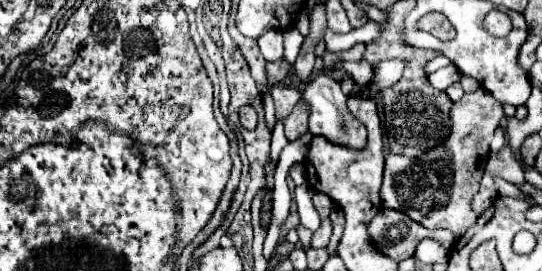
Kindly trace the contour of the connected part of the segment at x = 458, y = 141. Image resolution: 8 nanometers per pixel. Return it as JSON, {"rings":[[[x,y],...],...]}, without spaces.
{"rings":[[[484,88],[464,94],[452,106],[452,134],[448,142],[414,160],[392,152],[386,154],[384,182],[380,188],[382,204],[414,216],[422,226],[448,228],[456,236],[464,236],[478,220],[470,202],[480,188],[486,156],[490,154],[490,140],[502,118],[502,104]]]}

